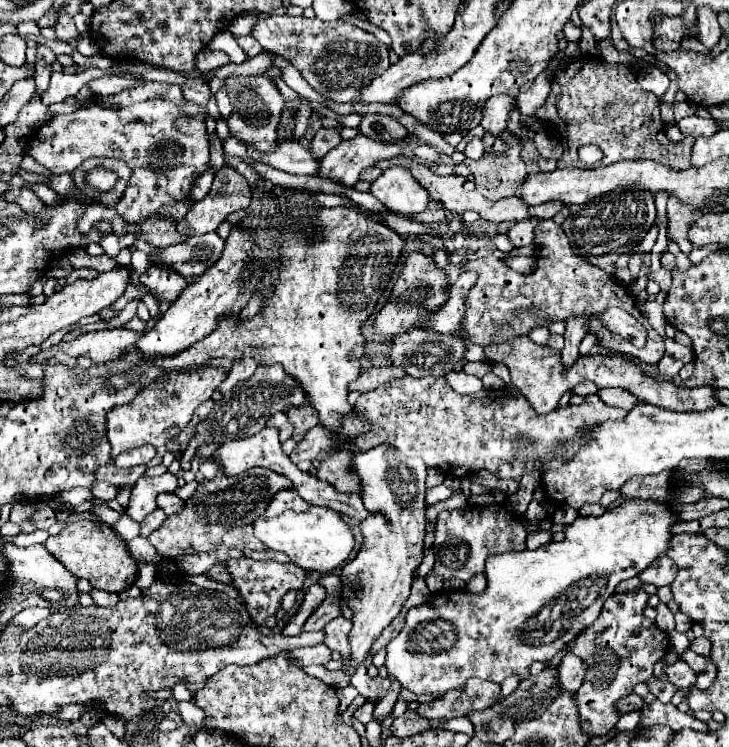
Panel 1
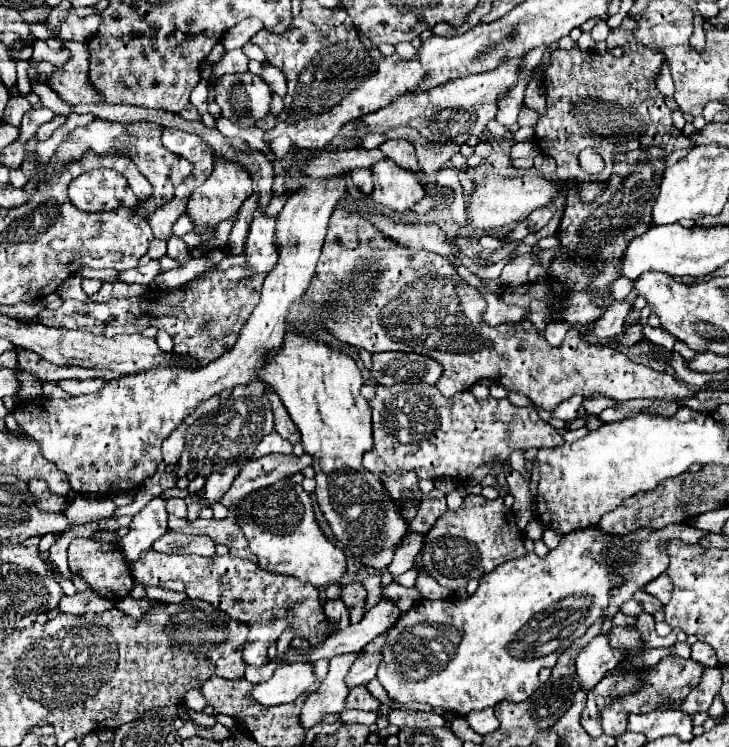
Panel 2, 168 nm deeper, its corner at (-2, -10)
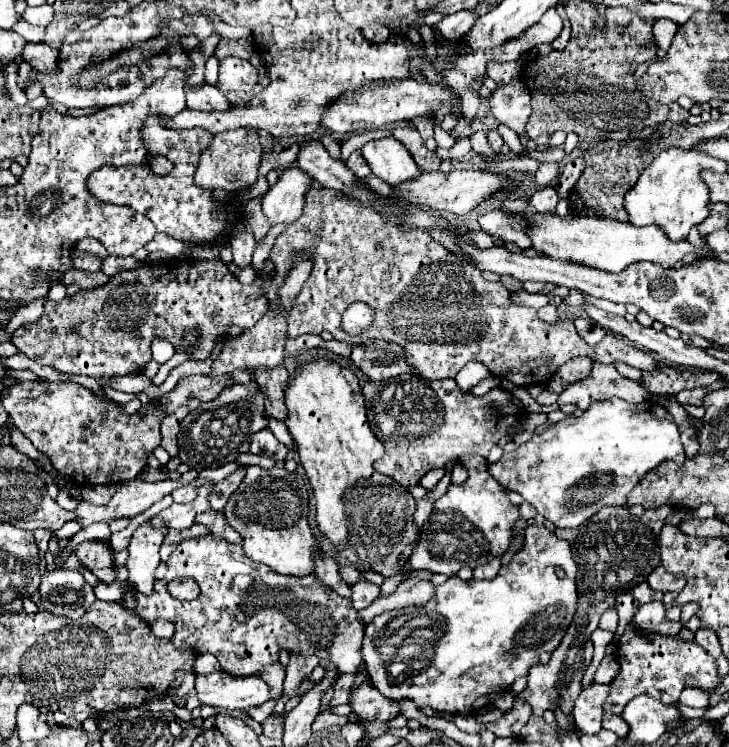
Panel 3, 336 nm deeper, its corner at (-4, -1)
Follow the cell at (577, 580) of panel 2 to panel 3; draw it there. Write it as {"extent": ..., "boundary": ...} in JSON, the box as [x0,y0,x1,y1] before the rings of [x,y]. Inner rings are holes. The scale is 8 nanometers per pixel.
{"extent":[362,524,578,716],"boundary":[[[540,524],[528,526],[524,546],[512,556],[510,564],[500,568],[496,578],[466,584],[458,576],[452,576],[436,588],[434,598],[426,602],[426,606],[384,612],[366,626],[362,658],[372,684],[388,698],[414,700],[418,708],[430,706],[432,710],[452,712],[454,716],[468,716],[482,710],[486,704],[492,704],[496,696],[506,692],[516,678],[528,676],[530,666],[538,662],[542,652],[558,648],[578,606],[576,570],[572,546],[566,540]],[[556,568],[564,570],[562,578],[556,574]]]}

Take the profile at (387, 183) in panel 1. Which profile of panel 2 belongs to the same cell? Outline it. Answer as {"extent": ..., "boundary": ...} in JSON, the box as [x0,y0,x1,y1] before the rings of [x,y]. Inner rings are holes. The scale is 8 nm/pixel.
{"extent":[372,159,424,213],"boundary":[[[382,159],[372,165],[372,183],[372,201],[400,213],[410,211],[410,207],[424,197],[424,187],[418,177],[398,167],[392,159]]]}

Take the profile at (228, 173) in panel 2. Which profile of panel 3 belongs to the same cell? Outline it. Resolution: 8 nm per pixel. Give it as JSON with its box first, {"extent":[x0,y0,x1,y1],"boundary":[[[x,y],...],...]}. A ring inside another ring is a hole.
{"extent":[194,128,262,192],"boundary":[[[238,128],[238,130],[222,132],[222,134],[216,134],[210,148],[206,152],[202,152],[200,166],[194,174],[194,182],[206,190],[222,188],[226,192],[238,192],[256,182],[258,170],[260,170],[260,160],[262,160],[262,146],[260,146],[258,134],[254,130]]]}

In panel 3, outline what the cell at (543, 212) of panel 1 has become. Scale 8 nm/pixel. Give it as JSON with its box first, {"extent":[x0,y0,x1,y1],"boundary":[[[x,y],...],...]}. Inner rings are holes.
{"extent":[530,186,558,214],"boundary":[[[552,186],[536,190],[534,196],[530,198],[530,206],[538,214],[554,214],[556,212],[556,204],[558,204],[558,196],[556,196],[556,190]]]}

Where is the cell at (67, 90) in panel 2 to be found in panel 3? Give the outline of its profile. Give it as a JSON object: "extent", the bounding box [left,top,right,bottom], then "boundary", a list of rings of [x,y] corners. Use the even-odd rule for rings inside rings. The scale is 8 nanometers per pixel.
{"extent":[22,44,58,74],"boundary":[[[40,44],[26,46],[22,52],[22,58],[40,74],[56,72],[56,66],[58,66],[58,50],[50,46],[40,46]]]}

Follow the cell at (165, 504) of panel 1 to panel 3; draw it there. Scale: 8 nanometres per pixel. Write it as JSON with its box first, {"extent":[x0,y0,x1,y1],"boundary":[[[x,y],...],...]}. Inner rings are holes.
{"extent":[172,484,198,502],"boundary":[[[188,484],[188,486],[176,488],[176,490],[172,492],[172,498],[174,498],[174,502],[192,502],[192,500],[196,498],[196,492],[198,492],[198,488]]]}

